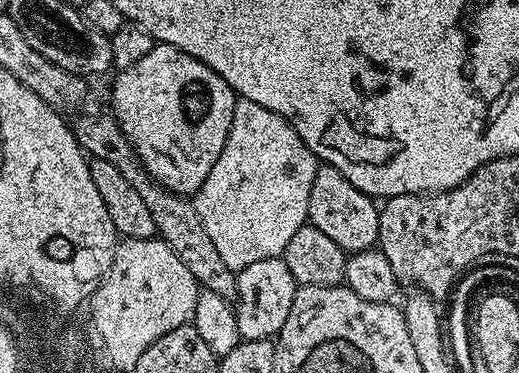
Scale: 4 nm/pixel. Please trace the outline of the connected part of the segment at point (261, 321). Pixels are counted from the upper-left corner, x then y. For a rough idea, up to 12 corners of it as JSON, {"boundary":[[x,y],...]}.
{"boundary":[[278,256],[236,272],[241,340],[280,335],[297,290]]}

